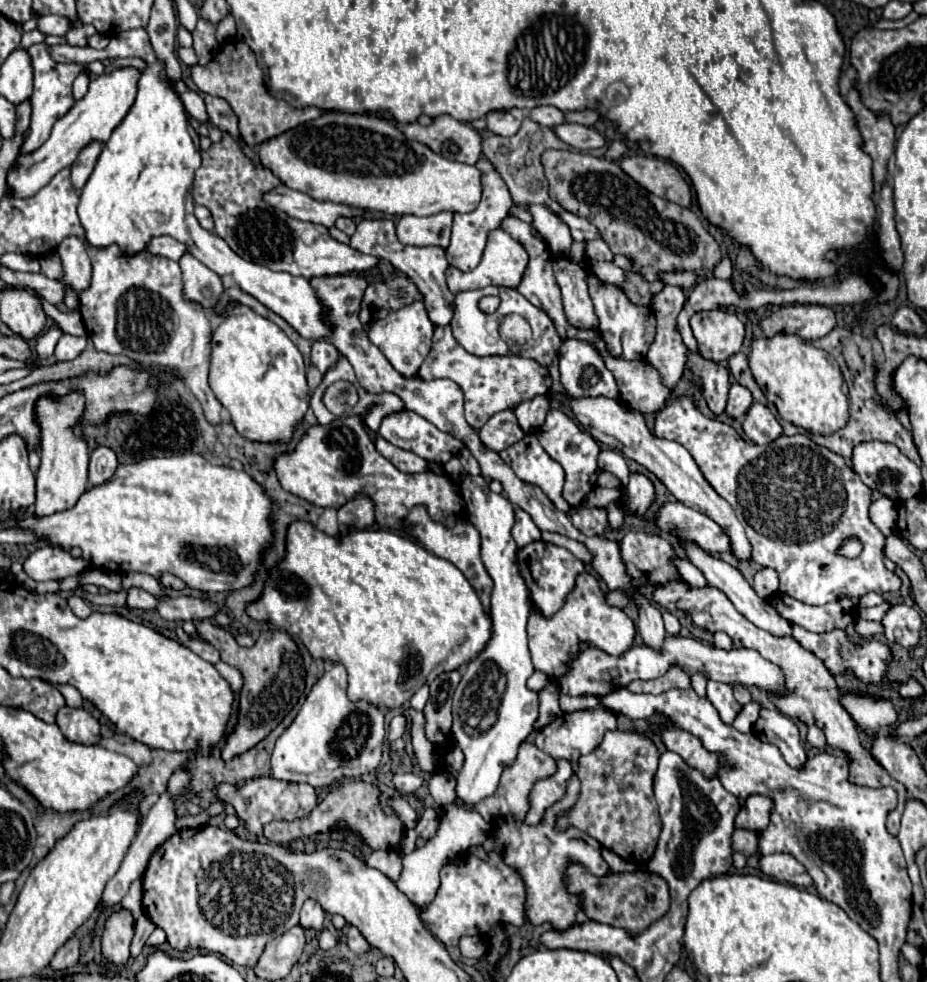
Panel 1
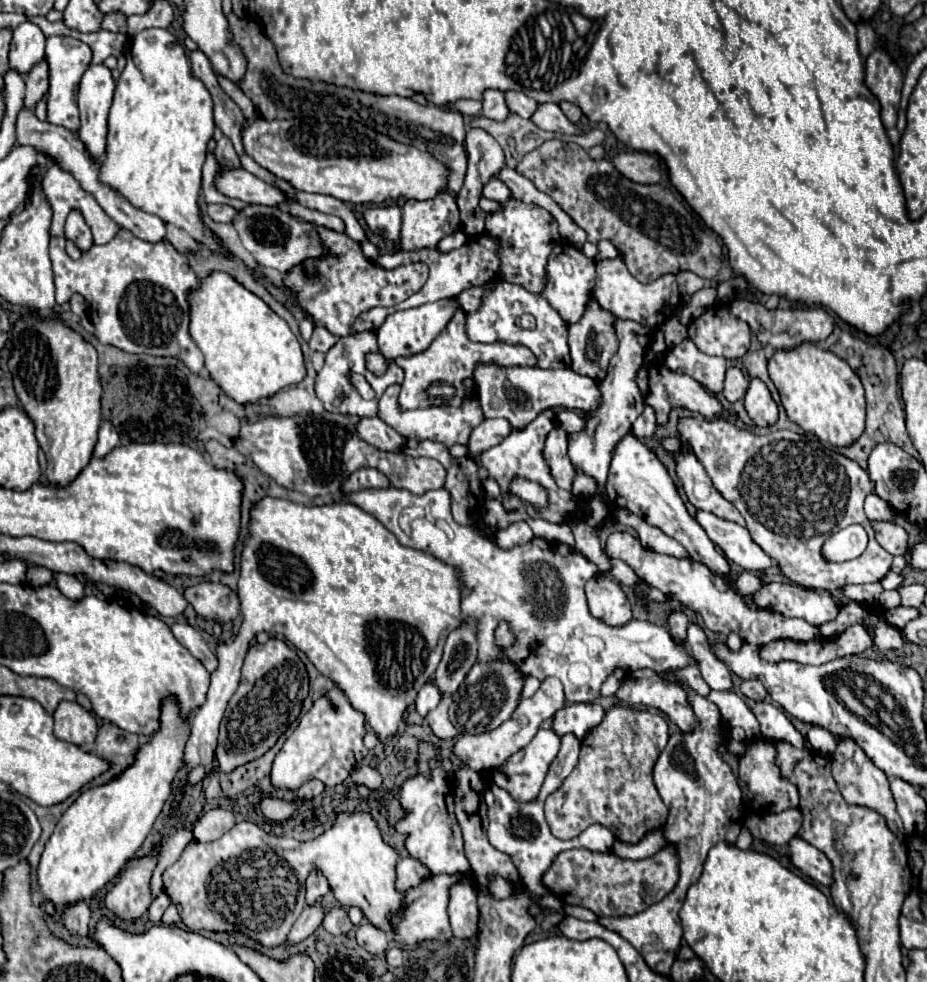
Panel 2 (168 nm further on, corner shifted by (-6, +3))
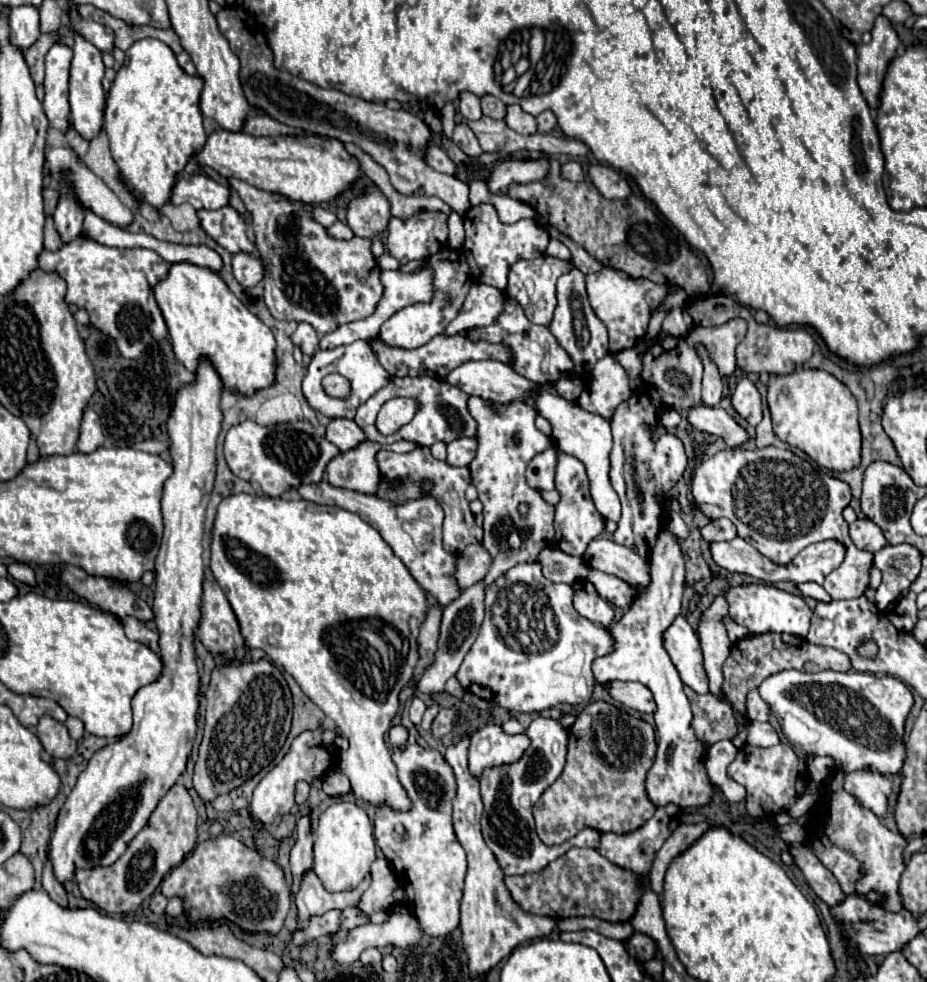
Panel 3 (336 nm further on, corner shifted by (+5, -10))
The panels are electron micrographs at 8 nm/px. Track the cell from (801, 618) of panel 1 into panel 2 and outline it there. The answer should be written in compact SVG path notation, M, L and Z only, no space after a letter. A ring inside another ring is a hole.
M770 582L754 594L754 600L764 610L780 612L786 618L802 618L812 626L834 620L840 608L828 592L804 590L790 582Z

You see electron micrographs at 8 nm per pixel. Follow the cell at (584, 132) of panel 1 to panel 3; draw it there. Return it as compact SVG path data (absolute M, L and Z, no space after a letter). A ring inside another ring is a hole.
M507 105L507 115L505 115L505 123L523 135L531 135L537 133L537 123L535 117L529 113L523 113L523 109L519 105Z

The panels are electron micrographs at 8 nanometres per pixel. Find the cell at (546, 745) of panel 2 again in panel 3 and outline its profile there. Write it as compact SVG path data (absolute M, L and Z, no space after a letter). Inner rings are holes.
M485 725L471 737L469 769L475 777L479 777L481 771L489 765L515 763L527 747L529 739L525 733L509 735L503 733L501 725Z

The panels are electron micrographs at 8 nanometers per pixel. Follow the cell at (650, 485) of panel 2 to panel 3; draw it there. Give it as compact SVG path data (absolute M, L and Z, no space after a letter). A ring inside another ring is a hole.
M537 385L533 401L535 401L537 413L551 423L551 439L555 441L557 449L561 449L563 453L567 453L571 457L577 457L585 465L587 475L589 475L589 485L591 485L591 499L593 499L597 511L605 519L619 521L621 503L609 481L609 451L613 447L609 421L595 413L587 413L583 407L577 405L577 401L567 401L567 399L559 397L559 393L555 393L553 385Z

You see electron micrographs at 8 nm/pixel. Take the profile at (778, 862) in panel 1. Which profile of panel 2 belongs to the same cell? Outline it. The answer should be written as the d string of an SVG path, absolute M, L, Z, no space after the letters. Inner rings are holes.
M794 836L794 840L790 840L788 846L790 846L790 862L804 876L812 878L814 882L820 882L822 886L832 884L832 866L820 850L816 850L806 840L796 838L796 836Z

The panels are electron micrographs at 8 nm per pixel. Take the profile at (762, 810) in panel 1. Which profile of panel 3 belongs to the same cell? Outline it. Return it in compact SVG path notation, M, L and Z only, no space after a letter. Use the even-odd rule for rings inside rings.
M745 743L745 747L739 749L735 761L729 765L727 775L747 789L745 801L747 801L747 811L751 817L777 815L781 811L787 811L803 793L809 781L805 761L797 757L787 743L779 743L773 747L753 747Z

